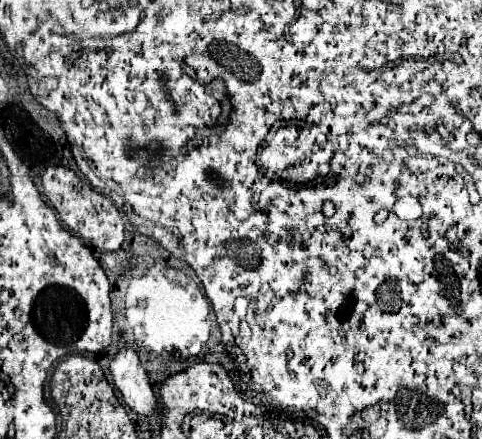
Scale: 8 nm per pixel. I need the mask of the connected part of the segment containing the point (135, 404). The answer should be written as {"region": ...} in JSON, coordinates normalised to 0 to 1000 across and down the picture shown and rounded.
{"region":[[[255,786],[226,827],[234,872],[255,900],[259,918],[288,945],[313,945],[326,932],[326,909],[309,877],[305,850],[288,827],[284,804]]]}

